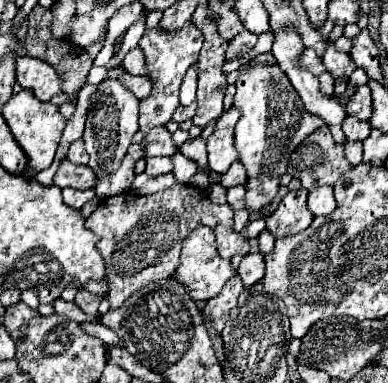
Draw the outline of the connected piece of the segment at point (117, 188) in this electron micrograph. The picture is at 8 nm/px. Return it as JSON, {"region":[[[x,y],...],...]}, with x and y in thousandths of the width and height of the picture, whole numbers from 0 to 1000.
{"region":[[[335,381],[335,397],[320,413],[320,428],[309,428],[307,444],[281,454],[278,470],[253,475],[242,486],[247,512],[263,522],[263,517],[278,517],[278,512],[294,512],[294,507],[314,507],[314,501],[335,496],[335,480],[345,470],[345,428],[366,407],[371,407],[366,402],[366,381]]]}

